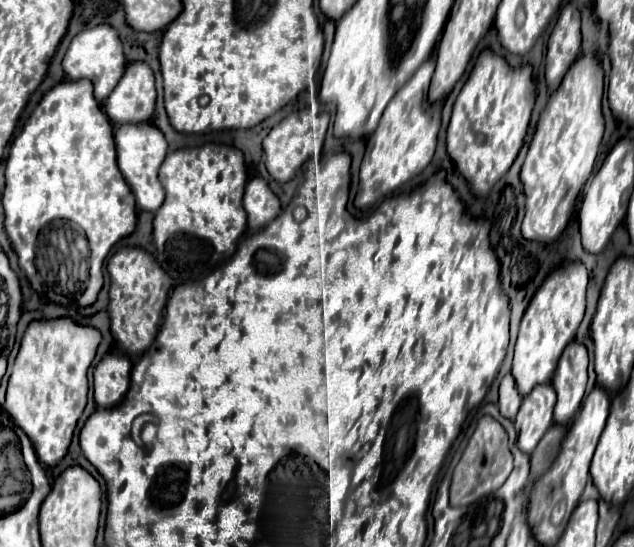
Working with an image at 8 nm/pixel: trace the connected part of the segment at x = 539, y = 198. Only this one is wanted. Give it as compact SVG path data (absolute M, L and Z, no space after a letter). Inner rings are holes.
M582 56L572 64L564 84L550 96L546 110L540 116L520 178L526 196L526 214L522 220L522 236L526 240L550 244L566 230L576 200L592 174L594 160L604 134L604 118L600 110L604 72L594 56Z

